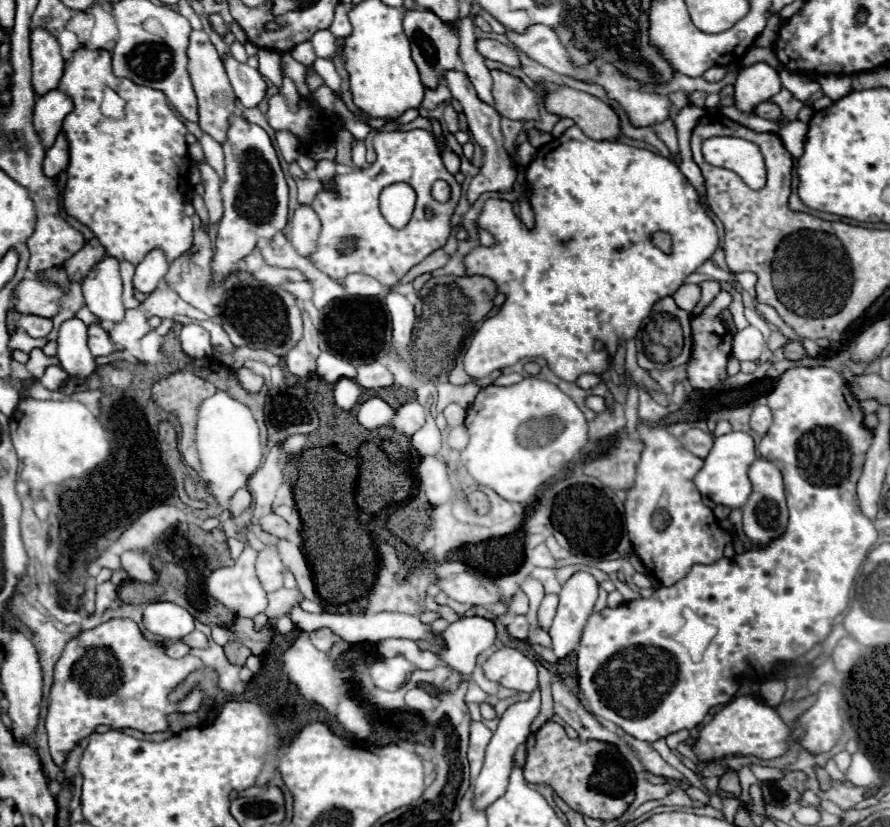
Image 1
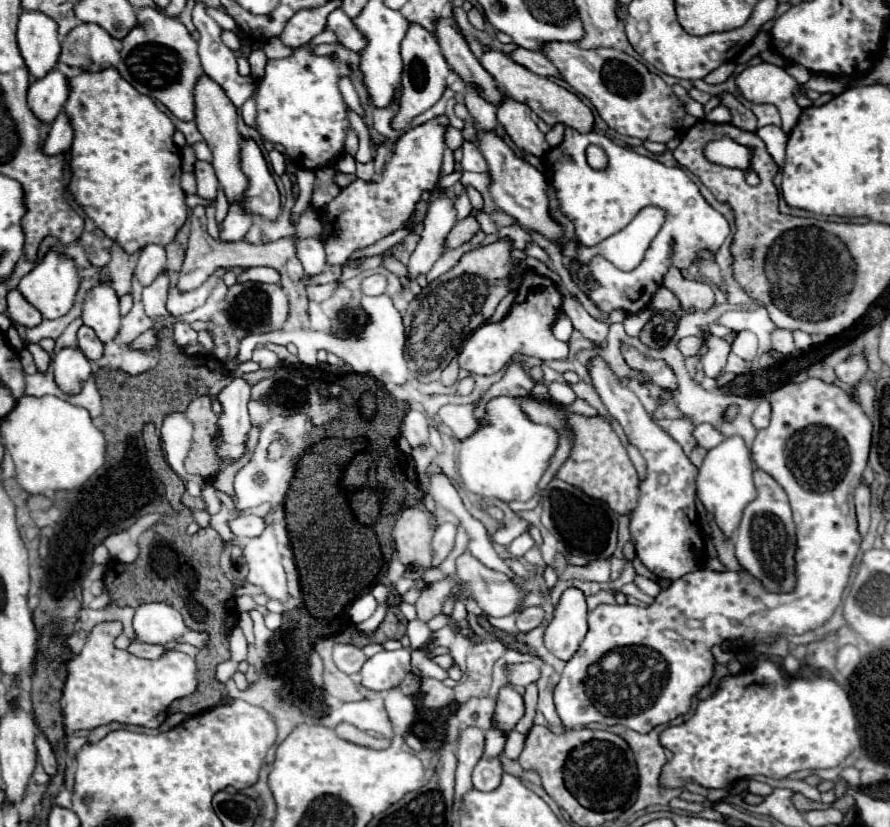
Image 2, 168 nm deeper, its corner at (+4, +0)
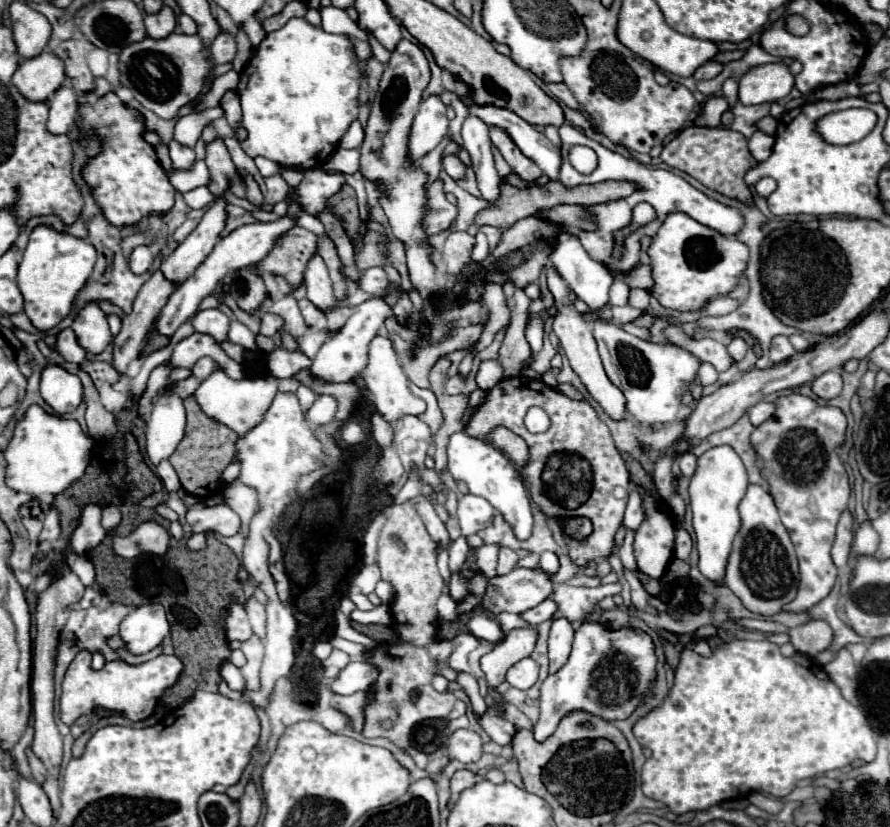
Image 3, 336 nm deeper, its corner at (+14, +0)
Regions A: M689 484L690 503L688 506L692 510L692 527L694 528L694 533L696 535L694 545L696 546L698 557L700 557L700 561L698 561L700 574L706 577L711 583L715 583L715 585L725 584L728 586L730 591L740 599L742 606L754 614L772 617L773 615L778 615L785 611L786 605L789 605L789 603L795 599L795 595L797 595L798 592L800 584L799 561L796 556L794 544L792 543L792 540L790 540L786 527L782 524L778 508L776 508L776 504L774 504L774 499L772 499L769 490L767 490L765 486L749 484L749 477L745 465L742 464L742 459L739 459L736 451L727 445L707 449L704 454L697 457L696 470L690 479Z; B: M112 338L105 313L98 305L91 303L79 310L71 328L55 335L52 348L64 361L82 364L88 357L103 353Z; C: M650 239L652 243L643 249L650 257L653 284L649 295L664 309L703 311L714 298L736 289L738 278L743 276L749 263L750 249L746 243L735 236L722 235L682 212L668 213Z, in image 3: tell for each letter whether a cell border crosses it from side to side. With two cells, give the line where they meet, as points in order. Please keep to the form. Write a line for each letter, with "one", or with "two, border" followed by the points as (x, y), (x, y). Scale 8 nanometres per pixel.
A: two, border (749, 484), (738, 503), (741, 525), (734, 536), (727, 558), (724, 573), (725, 583)
B: two, border (71, 327), (77, 343), (88, 356)
C: one

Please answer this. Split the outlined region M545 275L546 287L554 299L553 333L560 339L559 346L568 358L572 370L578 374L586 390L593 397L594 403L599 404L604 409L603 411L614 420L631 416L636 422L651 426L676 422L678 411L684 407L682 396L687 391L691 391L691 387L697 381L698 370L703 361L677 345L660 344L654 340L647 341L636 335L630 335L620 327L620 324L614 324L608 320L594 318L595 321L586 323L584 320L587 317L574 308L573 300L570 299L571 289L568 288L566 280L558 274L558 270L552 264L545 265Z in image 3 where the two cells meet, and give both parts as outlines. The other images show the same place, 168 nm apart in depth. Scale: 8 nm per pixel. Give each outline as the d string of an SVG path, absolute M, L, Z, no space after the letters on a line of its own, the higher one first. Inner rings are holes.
M552 264L545 265L545 275L546 275L546 287L554 299L554 311L552 329L553 333L556 334L559 340L559 346L561 346L564 355L568 358L572 370L578 374L583 385L585 385L586 390L593 397L594 403L601 406L603 411L605 411L608 416L614 420L621 420L627 418L626 414L626 399L618 387L615 387L608 379L606 371L603 367L600 354L598 352L596 339L593 335L593 326L590 321L586 323L584 321L587 319L586 316L581 315L573 305L573 300L570 299L571 289L568 288L566 280L564 280L558 270L554 268Z
M594 318L593 335L603 367L615 387L626 399L626 414L645 425L664 425L676 422L678 411L684 407L682 396L697 381L703 361L686 349L674 344L660 344L626 333L620 324Z

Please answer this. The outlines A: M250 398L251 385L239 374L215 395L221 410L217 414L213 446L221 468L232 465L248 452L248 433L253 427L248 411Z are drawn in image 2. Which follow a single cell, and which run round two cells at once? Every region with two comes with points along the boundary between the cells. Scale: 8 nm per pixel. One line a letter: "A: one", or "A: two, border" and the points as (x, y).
A: one

